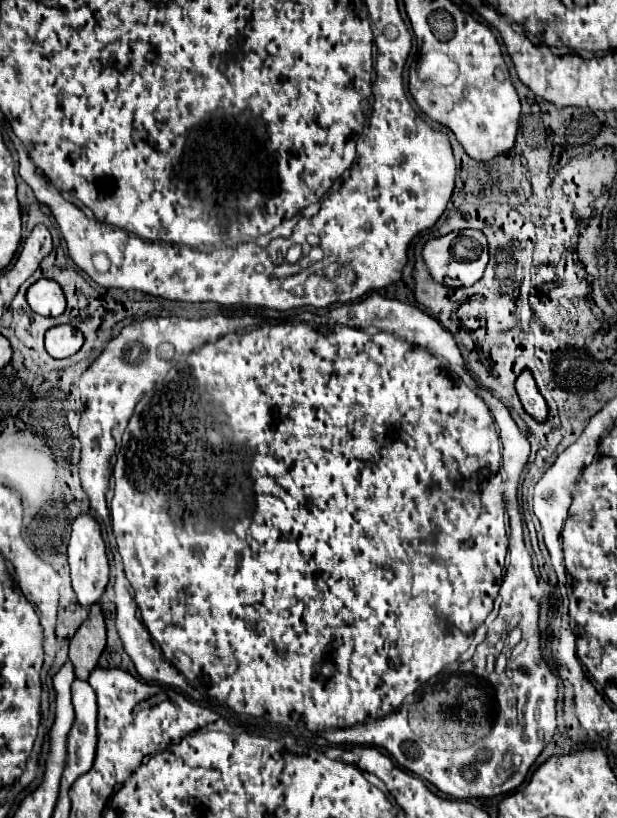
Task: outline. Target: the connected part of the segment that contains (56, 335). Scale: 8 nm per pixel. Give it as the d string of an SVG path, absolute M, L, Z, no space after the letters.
M57 325L45 333L45 349L55 359L75 355L83 345L83 333L71 325Z

